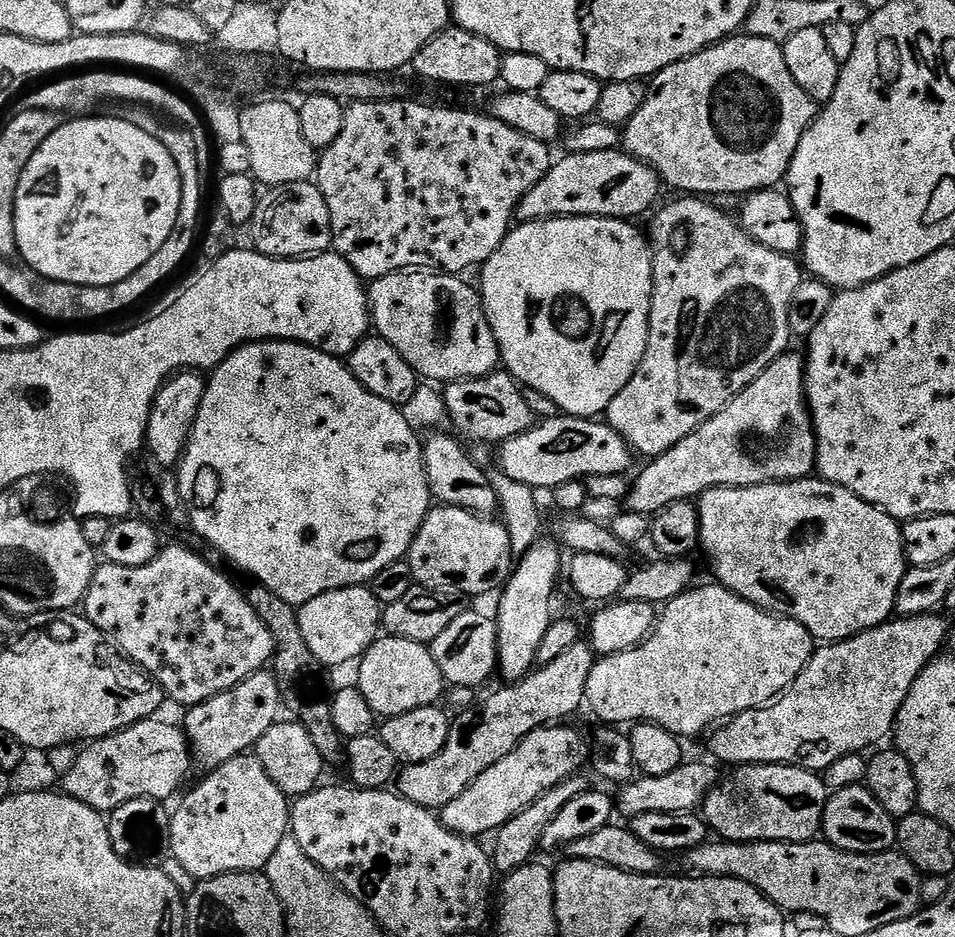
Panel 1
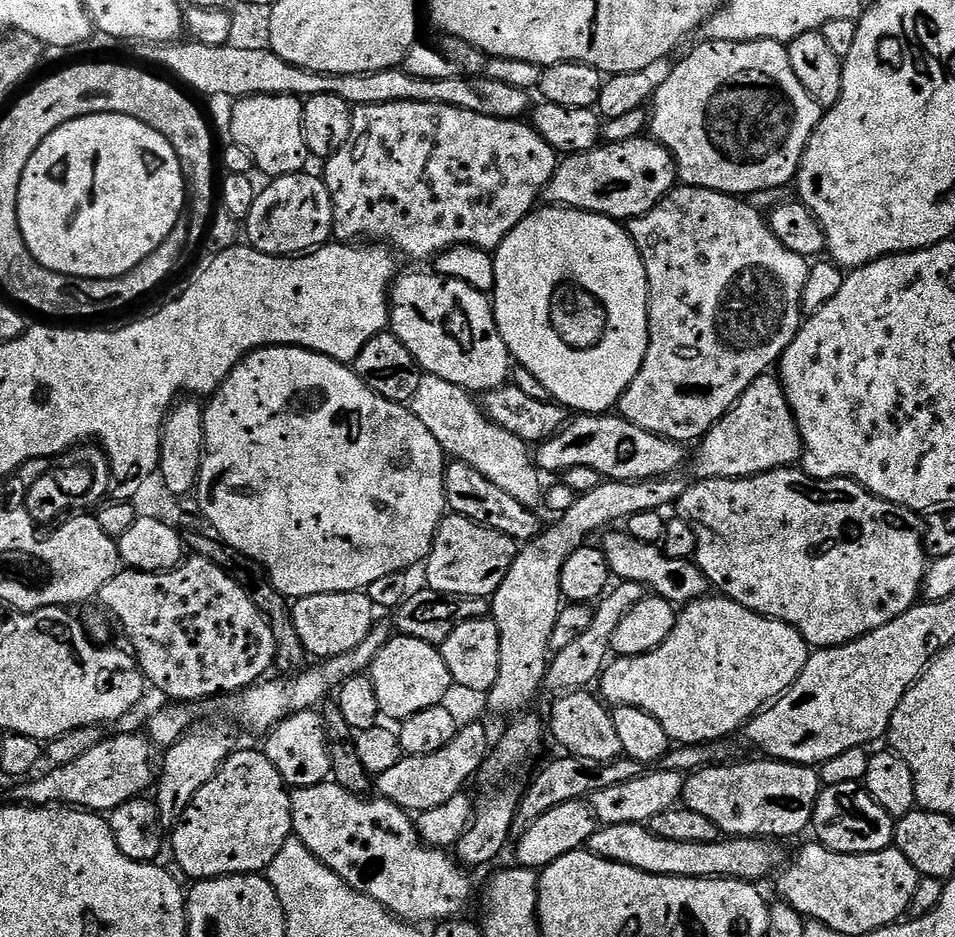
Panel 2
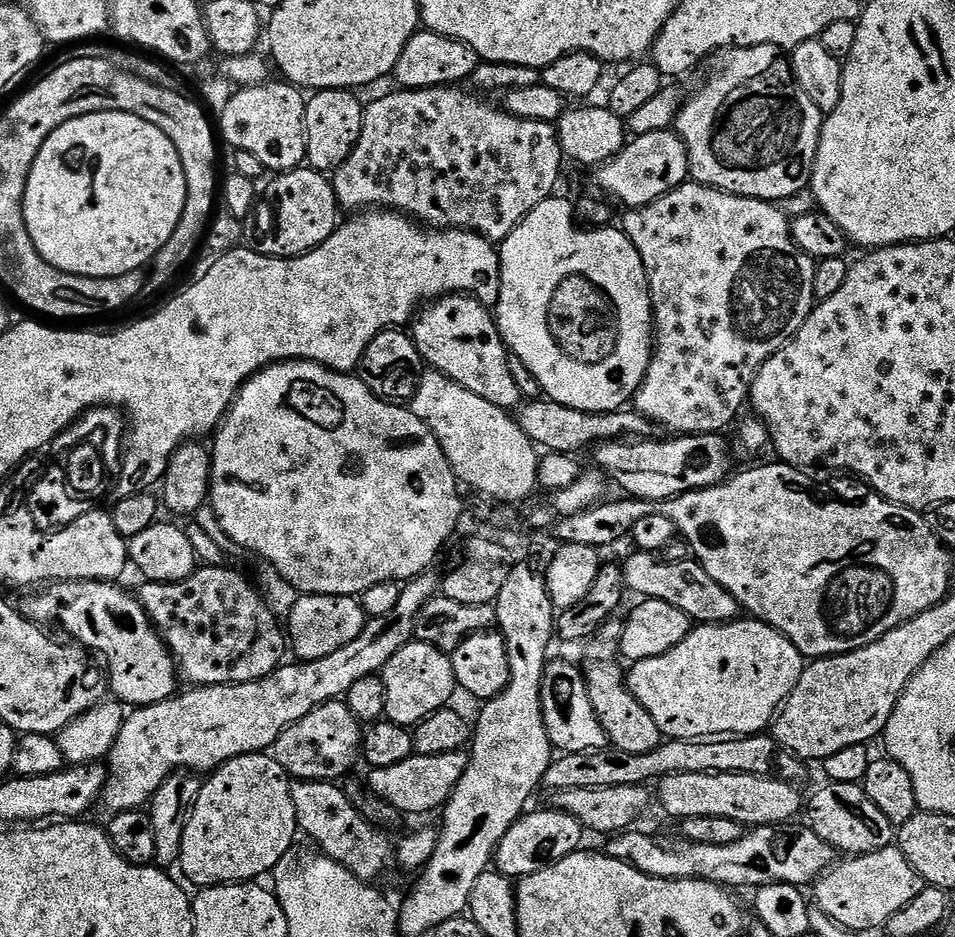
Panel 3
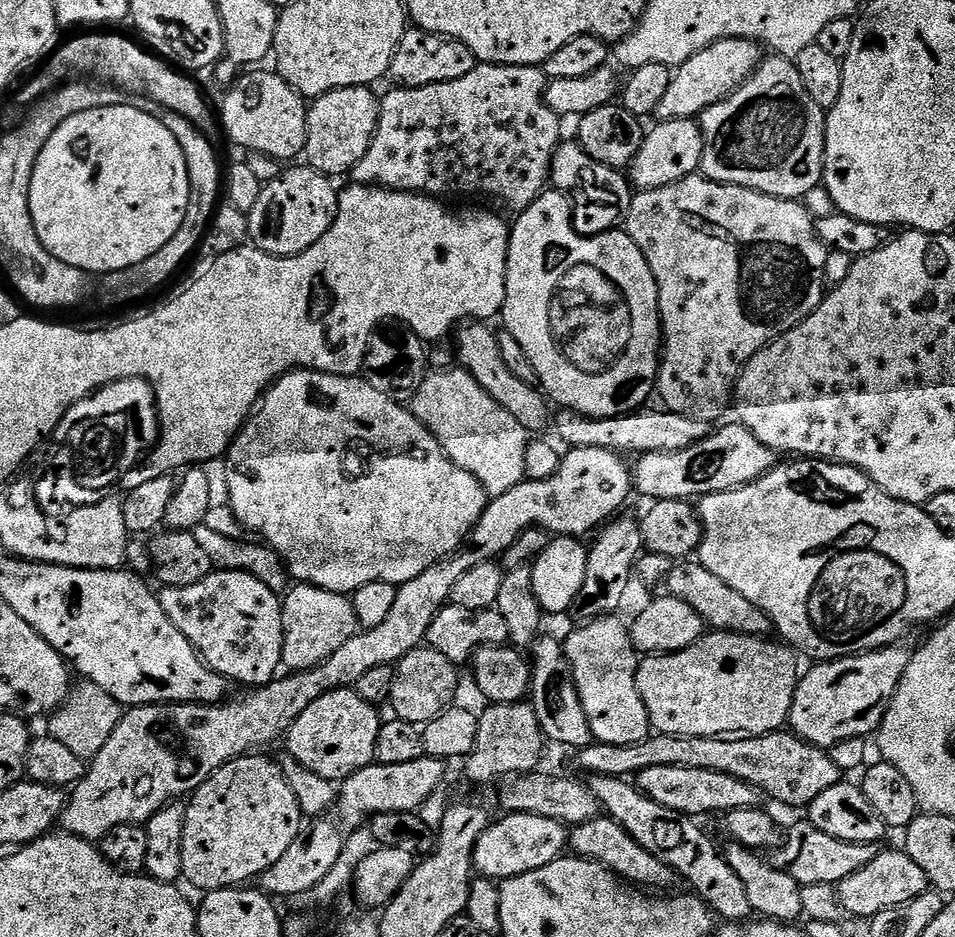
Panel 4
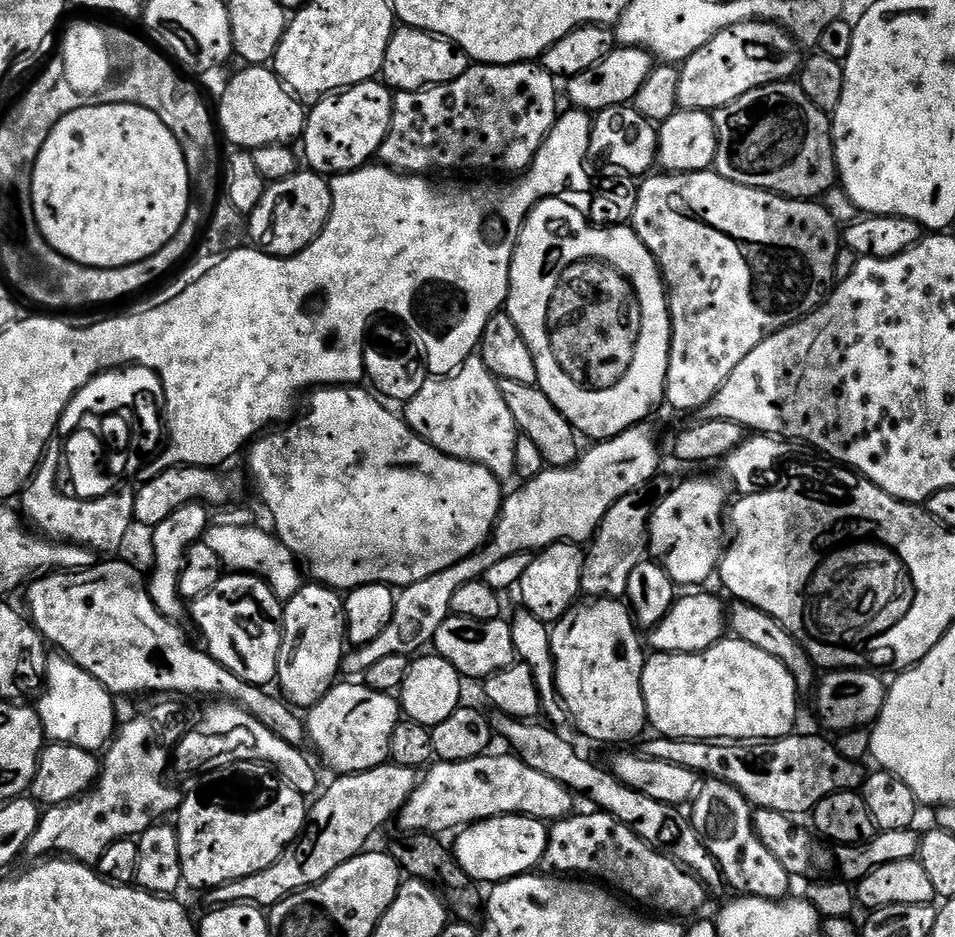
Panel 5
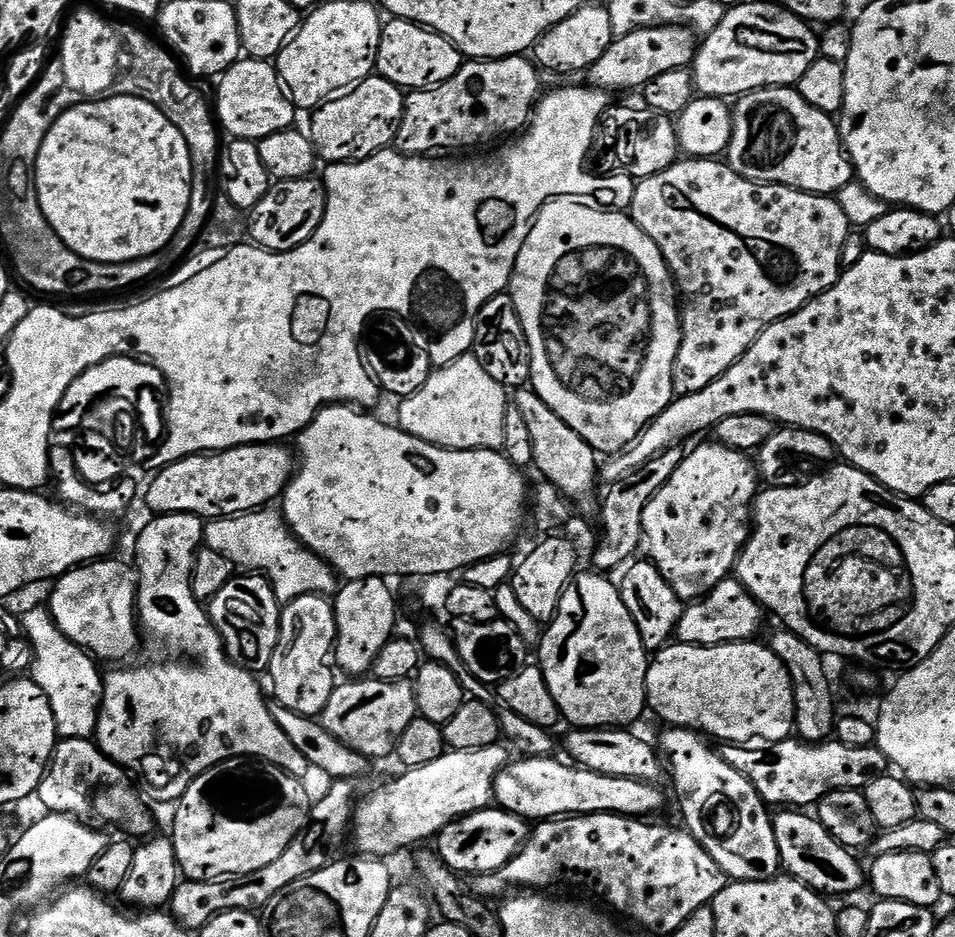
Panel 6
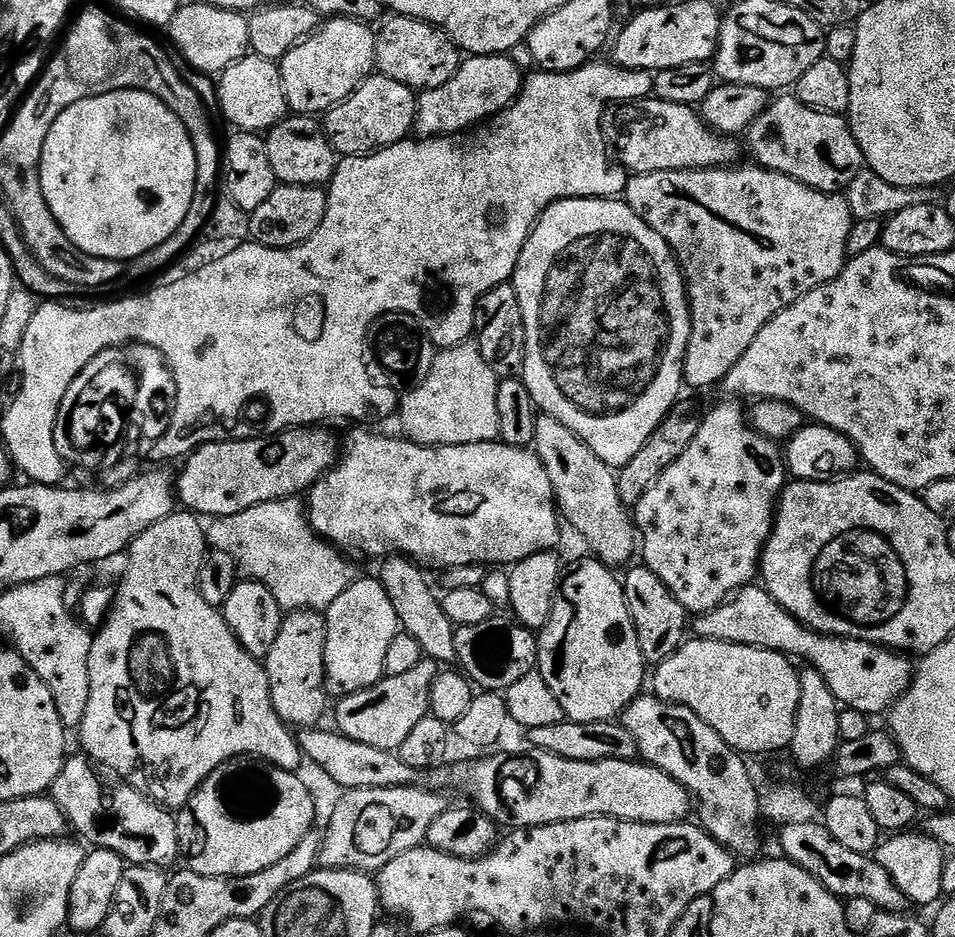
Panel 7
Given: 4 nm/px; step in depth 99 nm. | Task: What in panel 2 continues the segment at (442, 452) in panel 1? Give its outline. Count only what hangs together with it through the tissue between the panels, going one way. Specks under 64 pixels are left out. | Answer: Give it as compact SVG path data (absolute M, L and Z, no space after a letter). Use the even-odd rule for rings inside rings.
M452 462L445 467L444 485L446 486L446 498L448 507L455 515L466 518L475 524L486 526L495 532L506 534L517 542L527 542L539 536L542 531L537 513L531 508L522 506L506 494L506 490L501 490L499 486L494 486L490 478L482 478L474 466L466 466L459 462Z

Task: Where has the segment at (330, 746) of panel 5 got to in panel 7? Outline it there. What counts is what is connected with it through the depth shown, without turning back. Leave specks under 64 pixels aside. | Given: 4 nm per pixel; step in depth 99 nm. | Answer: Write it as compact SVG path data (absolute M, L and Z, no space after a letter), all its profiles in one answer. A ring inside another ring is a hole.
M425 658L407 674L385 676L366 690L339 697L334 704L335 727L346 738L354 738L354 742L366 742L366 746L378 746L378 750L396 752L404 739L414 731L414 726L418 726L418 722L429 715L430 686L437 671L436 661Z

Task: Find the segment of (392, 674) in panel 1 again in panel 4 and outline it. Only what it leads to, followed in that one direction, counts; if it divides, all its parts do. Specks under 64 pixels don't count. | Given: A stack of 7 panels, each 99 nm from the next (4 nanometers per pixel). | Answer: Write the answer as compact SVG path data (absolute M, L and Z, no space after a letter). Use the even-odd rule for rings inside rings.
M421 646L406 654L395 665L396 677L390 701L391 715L397 720L405 720L417 726L423 726L438 718L447 708L453 707L455 688L459 684L457 665L450 662L438 650L431 646Z

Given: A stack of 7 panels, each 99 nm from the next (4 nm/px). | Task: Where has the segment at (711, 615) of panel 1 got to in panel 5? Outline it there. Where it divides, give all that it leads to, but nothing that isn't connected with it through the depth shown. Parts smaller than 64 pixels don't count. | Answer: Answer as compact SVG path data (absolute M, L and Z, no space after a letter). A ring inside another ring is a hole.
M735 638L719 640L714 646L710 646L704 652L657 652L649 655L644 661L642 670L642 698L646 702L646 714L648 723L653 733L668 736L671 740L781 740L783 736L793 735L796 724L796 696L798 689L790 670L774 654L766 654L758 646L750 642L742 642Z

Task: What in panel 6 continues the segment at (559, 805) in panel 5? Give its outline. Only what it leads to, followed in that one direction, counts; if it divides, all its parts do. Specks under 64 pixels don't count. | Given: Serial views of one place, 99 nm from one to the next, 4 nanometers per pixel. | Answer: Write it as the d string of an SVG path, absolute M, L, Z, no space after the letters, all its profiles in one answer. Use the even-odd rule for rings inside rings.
M497 742L482 750L445 751L443 756L426 766L401 771L402 774L397 780L392 780L385 788L370 793L364 801L361 799L355 805L350 825L350 840L352 836L353 842L356 843L355 851L369 858L389 858L388 856L402 851L403 848L415 849L420 846L415 844L428 839L431 841L453 820L460 820L463 816L468 816L472 812L481 812L483 808L489 807L494 800L492 791L496 776L510 760L509 749L507 747L504 749L502 745L504 744Z

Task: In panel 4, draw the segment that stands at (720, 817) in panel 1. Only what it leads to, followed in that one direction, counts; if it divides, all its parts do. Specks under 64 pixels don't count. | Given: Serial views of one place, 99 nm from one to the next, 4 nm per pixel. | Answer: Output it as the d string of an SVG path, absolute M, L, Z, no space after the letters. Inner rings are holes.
M650 766L638 773L638 787L659 805L693 818L701 818L700 816L706 815L707 812L727 814L739 808L755 808L758 804L756 800L758 790L753 784L747 784L730 774L714 770L698 770L682 766Z

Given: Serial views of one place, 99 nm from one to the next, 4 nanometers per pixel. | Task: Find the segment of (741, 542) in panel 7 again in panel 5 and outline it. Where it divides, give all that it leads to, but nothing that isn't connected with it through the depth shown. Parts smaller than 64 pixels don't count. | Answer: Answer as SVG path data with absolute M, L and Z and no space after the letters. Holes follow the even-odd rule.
M688 480L685 484L677 483L653 508L652 519L648 521L648 552L651 559L667 570L676 585L704 586L711 576L713 579L717 575L726 547L727 500L718 481Z

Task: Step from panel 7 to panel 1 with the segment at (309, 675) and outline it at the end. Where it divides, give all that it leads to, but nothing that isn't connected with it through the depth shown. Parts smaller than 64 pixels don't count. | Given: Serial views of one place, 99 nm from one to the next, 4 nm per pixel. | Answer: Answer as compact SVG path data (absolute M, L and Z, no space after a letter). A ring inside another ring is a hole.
M368 586L330 590L299 605L298 626L302 626L306 646L310 646L314 658L318 658L325 669L332 670L339 664L359 661L364 651L378 639L382 632L382 605Z

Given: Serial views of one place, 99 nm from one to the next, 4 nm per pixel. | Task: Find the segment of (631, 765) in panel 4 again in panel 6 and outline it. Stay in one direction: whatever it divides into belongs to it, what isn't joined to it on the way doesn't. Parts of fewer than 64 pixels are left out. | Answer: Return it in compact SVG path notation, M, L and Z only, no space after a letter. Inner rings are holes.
M799 738L779 740L778 743L765 740L751 740L748 744L725 743L722 755L738 774L742 774L758 790L758 794L769 806L791 806L804 810L812 804L819 805L823 796L838 790L854 788L862 790L874 778L889 771L888 759L875 744L846 746L839 742L809 744Z

